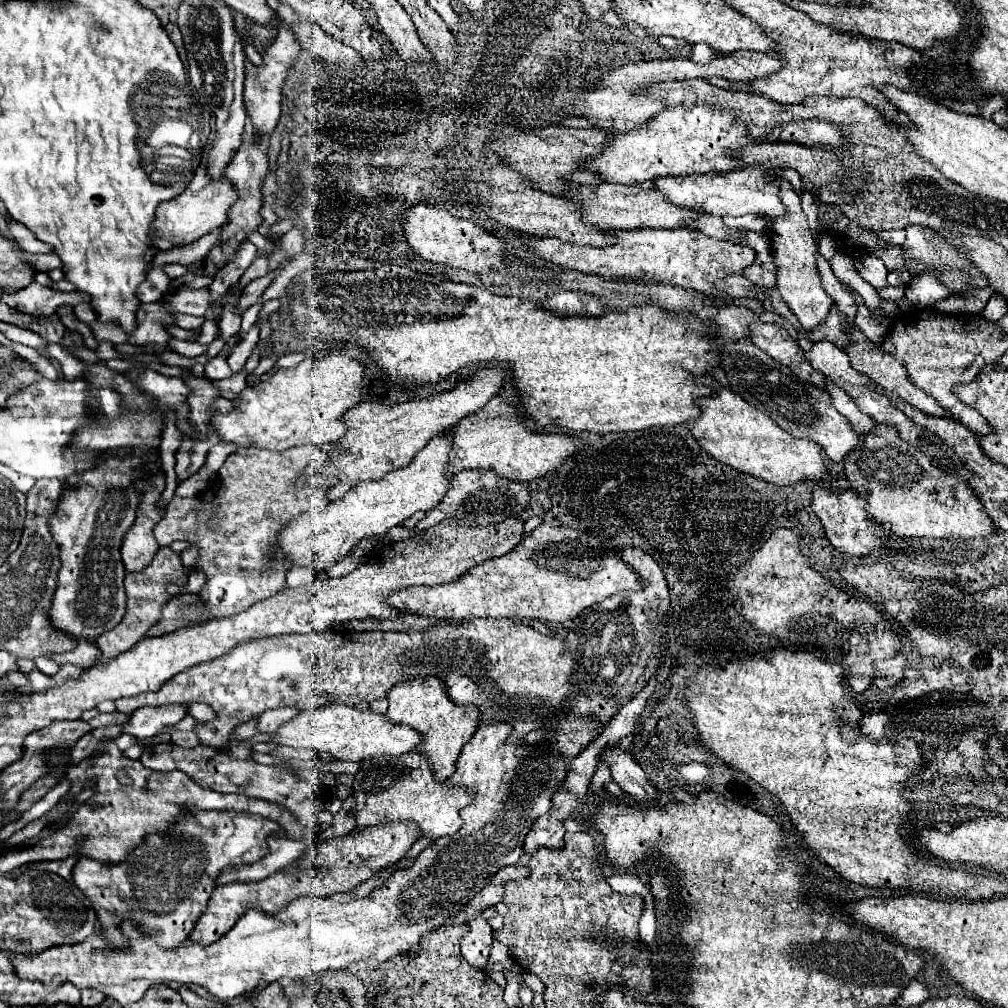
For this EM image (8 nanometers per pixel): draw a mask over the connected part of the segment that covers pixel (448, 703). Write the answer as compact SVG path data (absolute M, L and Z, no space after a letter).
M425 675L401 681L387 693L387 699L389 699L387 709L389 721L405 723L417 729L423 735L423 743L417 747L417 751L425 751L429 755L429 763L435 771L435 777L449 779L455 771L455 761L461 755L465 743L469 743L473 733L477 731L481 709L477 709L477 705L453 703L447 695L445 681L439 679L437 675Z

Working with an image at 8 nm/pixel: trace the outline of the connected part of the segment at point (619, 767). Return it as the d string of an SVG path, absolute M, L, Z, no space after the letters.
M609 747L602 755L601 759L609 763L613 781L637 802L649 801L659 797L657 790L649 782L649 777L637 765L637 759L633 753L625 753L621 747Z

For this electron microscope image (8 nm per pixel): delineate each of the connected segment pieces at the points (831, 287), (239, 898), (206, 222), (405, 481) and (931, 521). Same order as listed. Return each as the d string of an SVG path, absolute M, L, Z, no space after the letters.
M817 255L817 269L821 271L821 281L825 291L835 299L833 311L829 313L829 319L817 327L817 331L807 333L811 341L831 341L843 351L851 345L849 335L849 323L857 317L857 295L843 283L837 281L833 275L831 265L823 259L823 255Z
M393 821L379 827L365 827L361 831L351 831L349 835L343 835L343 837L321 841L317 847L307 851L297 861L297 873L291 873L285 869L285 871L273 873L263 881L229 883L229 885L215 887L209 899L207 911L201 915L201 919L195 925L195 931L189 937L199 943L213 943L217 937L225 935L225 931L229 931L229 927L233 927L233 923L237 923L237 919L249 907L273 913L301 895L331 897L335 893L345 893L349 889L355 889L357 885L367 881L375 871L391 867L401 857L405 857L405 853L419 839L419 835L421 835L419 825L409 821Z
M227 177L215 179L213 183L209 181L197 193L185 191L181 195L177 195L175 199L171 199L169 203L163 203L157 209L157 231L155 231L155 235L171 239L175 243L175 247L189 245L189 243L197 241L199 237L203 237L205 233L209 233L211 229L215 229L219 225L225 225L229 221L227 213L235 205L237 199L239 199L239 193L237 193L235 185Z
M447 431L435 435L407 467L395 469L379 481L357 483L341 499L333 501L325 511L299 515L279 535L281 551L287 555L289 565L299 563L313 569L327 569L345 557L363 537L387 533L391 527L407 521L417 511L431 511L449 491L453 475L449 473L449 451L453 439Z
M877 425L873 435L863 435L861 447L855 447L847 455L843 463L845 477L851 489L867 499L865 509L877 523L877 535L881 539L961 539L967 543L995 535L997 527L993 519L983 503L967 491L967 485L941 479L941 471L927 457L917 455L921 451L903 443L889 425Z

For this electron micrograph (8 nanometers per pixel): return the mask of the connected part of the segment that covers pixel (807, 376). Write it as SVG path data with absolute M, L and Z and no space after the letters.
M753 323L753 343L771 355L781 365L789 367L795 375L801 375L801 379L813 383L815 387L825 387L827 377L821 375L811 367L811 363L805 359L799 343L787 333L787 329L781 323Z

